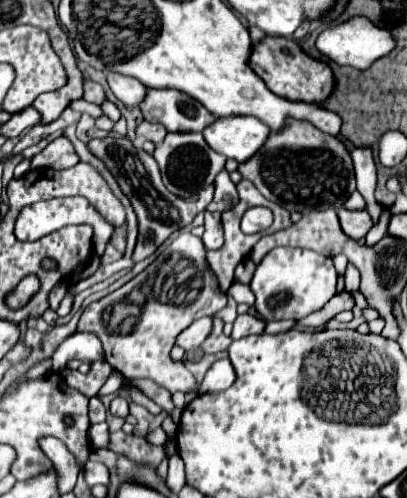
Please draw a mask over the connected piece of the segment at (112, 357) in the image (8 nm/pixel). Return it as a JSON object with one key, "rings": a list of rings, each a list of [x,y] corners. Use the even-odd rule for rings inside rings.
{"rings":[[[182,233],[178,235],[172,245],[168,247],[172,253],[182,253],[182,257],[186,257],[188,261],[194,261],[194,265],[198,265],[198,269],[202,269],[202,293],[198,293],[198,301],[194,301],[194,305],[190,305],[190,309],[174,309],[174,305],[166,305],[164,301],[158,301],[154,297],[148,297],[146,303],[140,309],[138,321],[134,323],[132,331],[122,335],[122,333],[110,333],[110,329],[106,329],[106,311],[111,305],[116,305],[123,298],[129,295],[134,289],[145,283],[150,276],[154,274],[155,262],[148,266],[144,271],[127,282],[121,288],[110,293],[108,297],[90,303],[78,323],[78,331],[92,331],[98,335],[98,339],[104,345],[104,359],[118,369],[122,375],[126,377],[144,377],[144,379],[152,379],[154,383],[166,387],[170,393],[182,391],[182,393],[198,393],[200,385],[196,383],[194,375],[184,367],[184,363],[174,363],[170,359],[170,351],[174,347],[174,339],[178,337],[180,331],[184,331],[192,321],[200,319],[200,317],[212,317],[216,315],[222,307],[226,307],[226,293],[220,291],[218,287],[218,279],[212,273],[212,269],[206,263],[206,247],[202,243],[200,237],[194,237],[192,233]]]}

